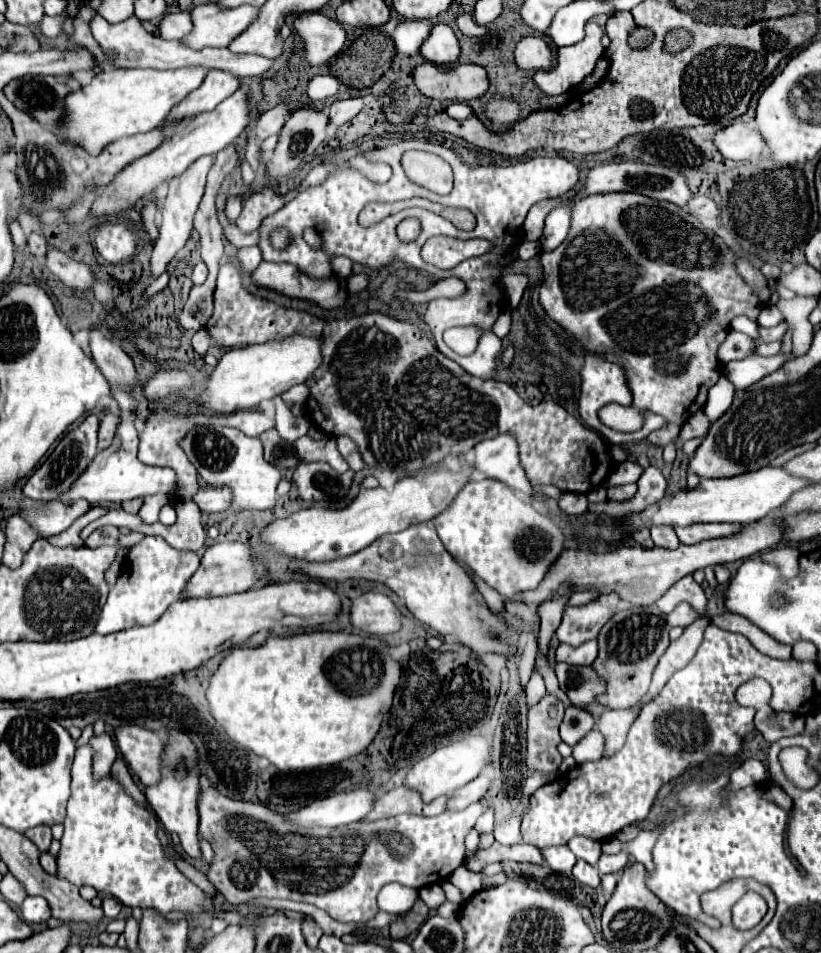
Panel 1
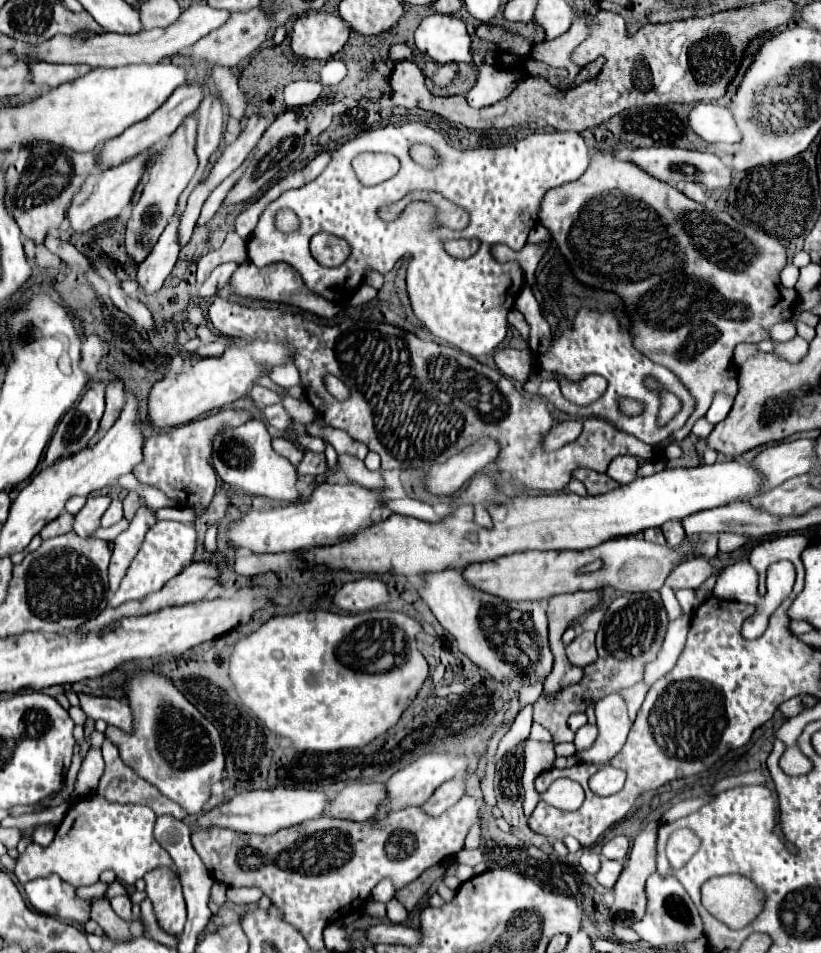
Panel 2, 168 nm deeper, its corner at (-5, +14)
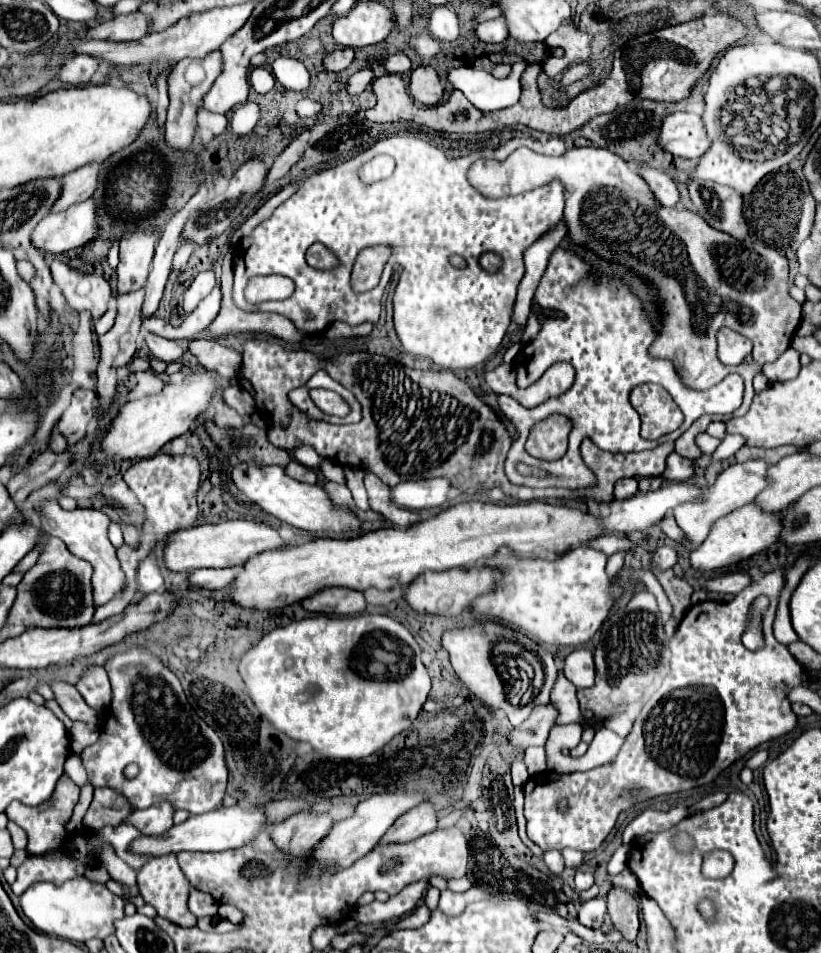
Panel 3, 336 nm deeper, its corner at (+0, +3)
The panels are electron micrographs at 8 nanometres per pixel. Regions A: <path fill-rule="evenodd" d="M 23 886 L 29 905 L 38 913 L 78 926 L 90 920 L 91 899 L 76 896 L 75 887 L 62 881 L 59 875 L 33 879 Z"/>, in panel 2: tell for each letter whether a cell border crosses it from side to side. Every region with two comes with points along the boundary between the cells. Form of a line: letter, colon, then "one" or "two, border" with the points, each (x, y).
A: one

